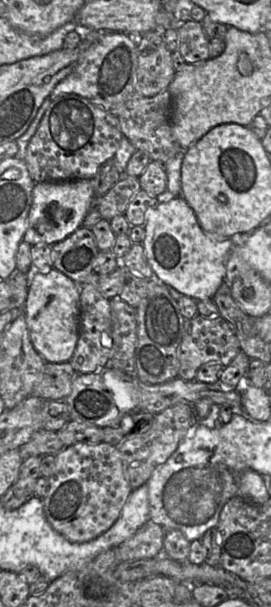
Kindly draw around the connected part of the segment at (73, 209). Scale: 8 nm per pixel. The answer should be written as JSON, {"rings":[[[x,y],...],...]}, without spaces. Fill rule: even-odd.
{"rings":[[[92,179],[37,182],[32,191],[32,204],[27,217],[23,241],[31,246],[39,243],[53,245],[82,227],[83,220],[95,198]]]}

